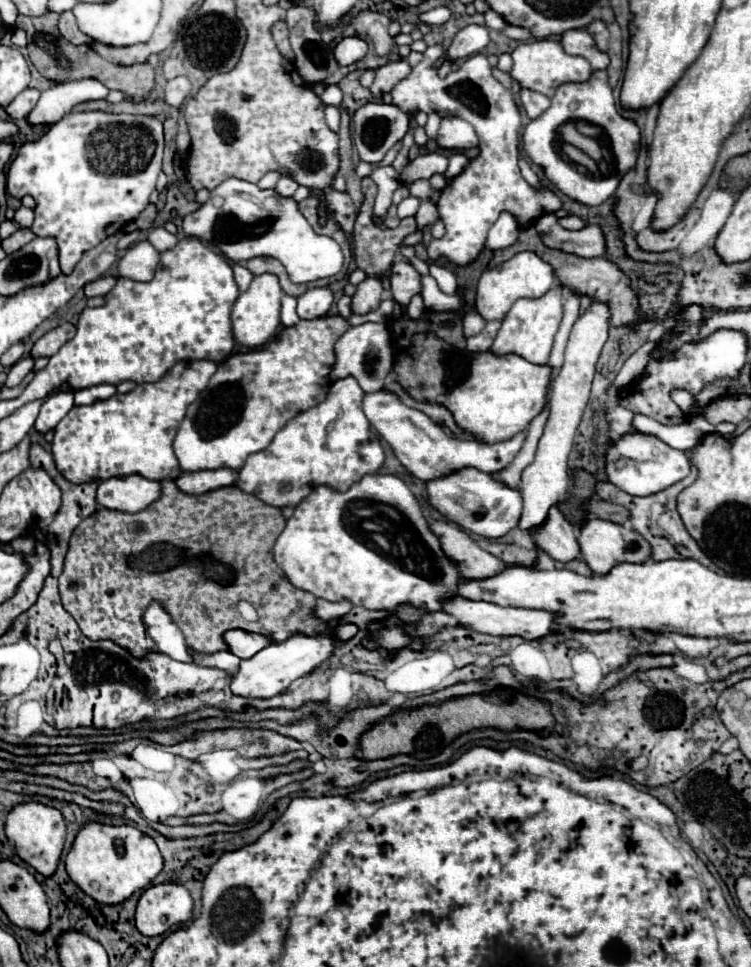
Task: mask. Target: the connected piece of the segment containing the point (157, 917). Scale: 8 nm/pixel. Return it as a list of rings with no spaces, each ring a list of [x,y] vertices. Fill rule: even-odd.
[[[154,884],[146,888],[136,906],[136,928],[144,936],[158,936],[192,916],[192,898],[182,884]]]

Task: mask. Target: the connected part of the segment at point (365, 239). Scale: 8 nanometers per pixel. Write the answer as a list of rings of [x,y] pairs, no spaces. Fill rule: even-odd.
[[[364,178],[364,204],[360,208],[360,214],[356,218],[354,232],[352,232],[352,236],[354,236],[354,260],[358,262],[358,268],[362,268],[370,276],[382,276],[384,270],[394,262],[402,240],[416,230],[416,220],[414,218],[404,218],[398,228],[378,228],[372,222],[372,206],[374,206],[376,192],[378,192],[378,188],[376,188],[374,180]]]

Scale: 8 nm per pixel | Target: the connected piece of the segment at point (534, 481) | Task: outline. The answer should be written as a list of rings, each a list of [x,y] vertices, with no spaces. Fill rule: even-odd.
[[[590,302],[590,306],[586,308],[584,314],[578,316],[572,332],[570,332],[570,340],[566,346],[566,356],[564,356],[564,366],[558,374],[558,378],[554,380],[552,392],[550,392],[550,418],[548,424],[544,428],[544,434],[538,442],[538,450],[536,450],[536,458],[532,464],[528,464],[522,472],[522,484],[520,484],[520,492],[524,498],[524,510],[520,516],[520,528],[530,530],[538,524],[542,524],[542,520],[546,520],[546,512],[550,506],[562,502],[566,498],[568,486],[570,486],[570,476],[568,476],[568,454],[572,448],[572,440],[576,434],[576,428],[582,420],[582,412],[584,406],[588,402],[588,394],[590,394],[590,384],[596,372],[596,362],[600,356],[600,350],[608,338],[608,330],[610,330],[610,308],[606,302]]]

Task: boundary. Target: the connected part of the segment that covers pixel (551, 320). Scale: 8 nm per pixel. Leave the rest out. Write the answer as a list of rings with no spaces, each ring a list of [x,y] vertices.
[[[560,284],[550,288],[540,298],[520,298],[514,302],[510,312],[502,320],[498,336],[492,344],[492,352],[498,356],[518,354],[530,360],[532,364],[548,364],[560,320],[562,320],[562,286]]]

